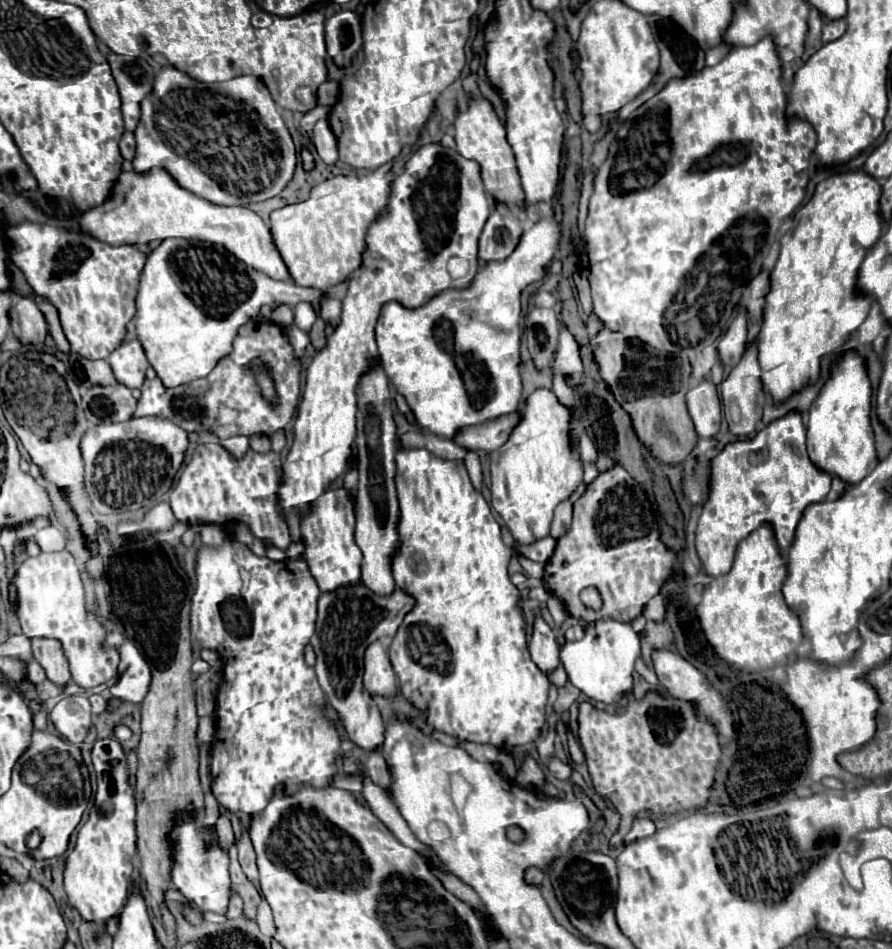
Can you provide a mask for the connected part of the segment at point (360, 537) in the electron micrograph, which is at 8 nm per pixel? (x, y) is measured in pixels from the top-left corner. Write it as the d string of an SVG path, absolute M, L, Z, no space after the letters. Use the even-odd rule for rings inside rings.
M379 361L359 377L357 383L357 449L359 449L359 487L355 491L355 543L363 553L361 581L377 595L389 595L395 589L391 579L391 555L399 547L395 523L399 521L399 503L395 499L395 451L397 429L393 423L389 381Z

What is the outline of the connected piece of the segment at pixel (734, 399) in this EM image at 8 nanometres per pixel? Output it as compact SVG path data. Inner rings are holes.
M757 339L747 347L741 361L731 369L727 379L721 383L721 399L725 409L725 419L729 423L729 431L733 435L749 435L755 431L755 423L763 415L763 405L767 403L767 393L761 383L761 367L757 359Z

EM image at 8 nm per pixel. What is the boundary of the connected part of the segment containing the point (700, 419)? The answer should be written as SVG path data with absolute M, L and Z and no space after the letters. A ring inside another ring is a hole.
M701 379L687 391L689 415L699 437L713 437L721 425L721 401L711 379Z

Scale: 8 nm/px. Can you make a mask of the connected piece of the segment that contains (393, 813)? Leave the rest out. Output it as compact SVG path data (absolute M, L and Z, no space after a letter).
M365 777L365 787L361 791L361 795L367 799L369 809L391 829L391 833L407 847L415 849L421 855L429 855L431 849L423 843L419 843L415 839L415 835L411 833L411 829L407 827L405 819L399 815L399 809L395 807L395 803L391 801L391 797L377 785L373 785L373 781L369 777Z

